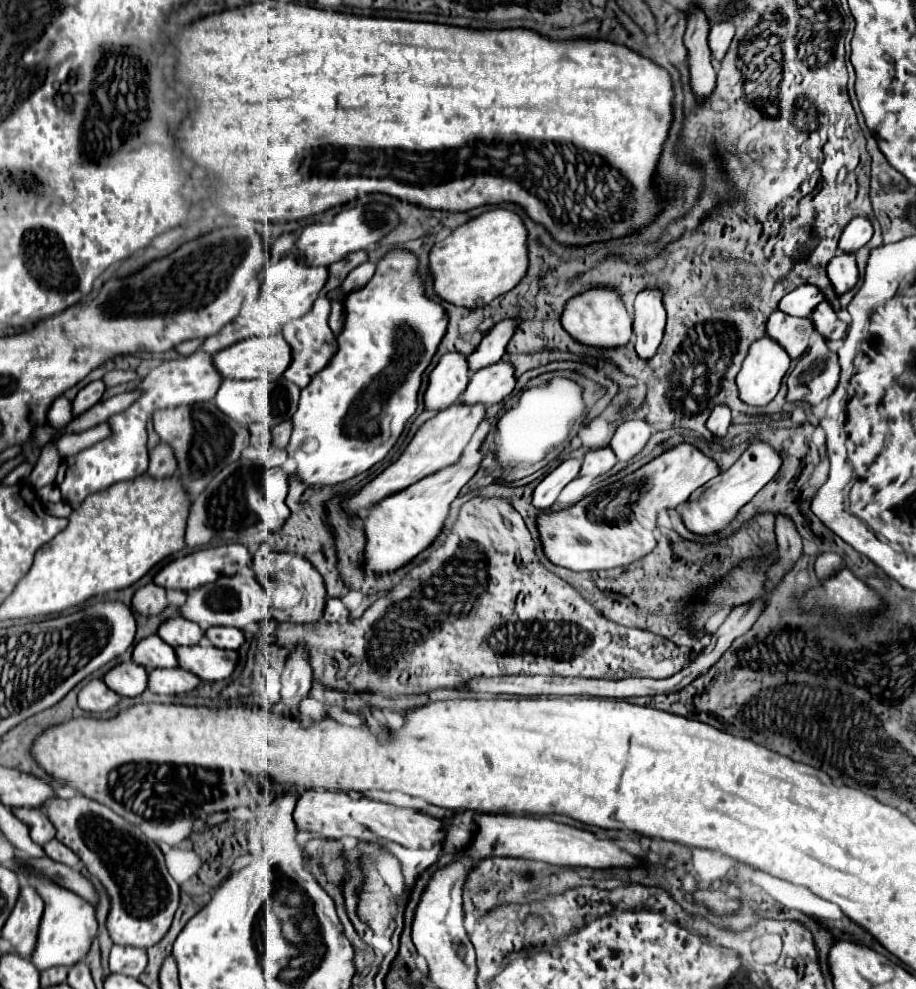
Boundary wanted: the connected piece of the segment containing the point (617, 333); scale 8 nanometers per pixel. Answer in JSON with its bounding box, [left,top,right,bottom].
[561,288,633,348]

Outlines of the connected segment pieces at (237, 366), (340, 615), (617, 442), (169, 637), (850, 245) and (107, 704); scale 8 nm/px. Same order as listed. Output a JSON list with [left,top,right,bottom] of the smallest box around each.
[[213,334,291,380],[325,598,349,622],[609,420,651,462],[157,616,205,648],[839,218,873,254],[79,680,121,712]]

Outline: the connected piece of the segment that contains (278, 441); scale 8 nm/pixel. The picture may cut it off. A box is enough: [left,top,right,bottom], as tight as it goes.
[271,422,291,448]

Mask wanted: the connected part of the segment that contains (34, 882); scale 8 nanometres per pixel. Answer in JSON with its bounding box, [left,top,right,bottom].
[27,874,97,970]

